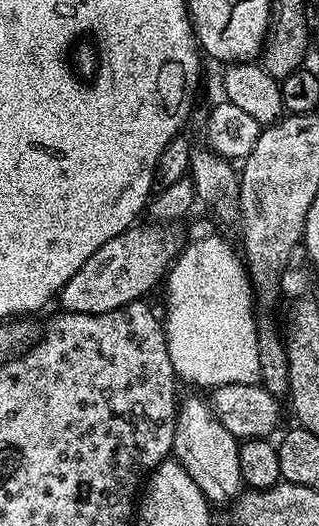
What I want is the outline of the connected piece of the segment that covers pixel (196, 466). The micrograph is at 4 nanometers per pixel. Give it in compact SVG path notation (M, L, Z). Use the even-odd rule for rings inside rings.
M189 394L178 401L175 415L174 444L172 457L185 468L193 482L201 488L208 503L232 503L244 489L240 464L240 441L213 413L210 403L195 394Z

